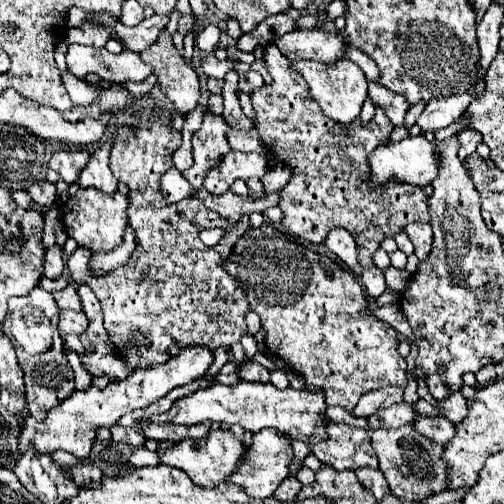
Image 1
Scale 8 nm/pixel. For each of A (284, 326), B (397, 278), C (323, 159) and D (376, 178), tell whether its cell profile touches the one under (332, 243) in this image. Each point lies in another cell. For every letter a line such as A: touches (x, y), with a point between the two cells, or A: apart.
A: touches (347, 268)
B: apart
C: touches (354, 242)
D: apart

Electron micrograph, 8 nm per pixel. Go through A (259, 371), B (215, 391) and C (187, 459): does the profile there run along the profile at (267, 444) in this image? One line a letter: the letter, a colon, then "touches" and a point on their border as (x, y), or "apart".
A: apart
B: touches (274, 431)
C: touches (236, 465)

